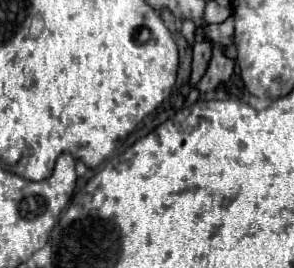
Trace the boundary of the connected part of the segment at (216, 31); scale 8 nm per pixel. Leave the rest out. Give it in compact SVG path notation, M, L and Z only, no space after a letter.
M229 17L225 23L221 25L207 25L205 27L205 35L207 39L215 41L215 43L221 43L221 45L229 45L231 39L233 39L233 19Z

